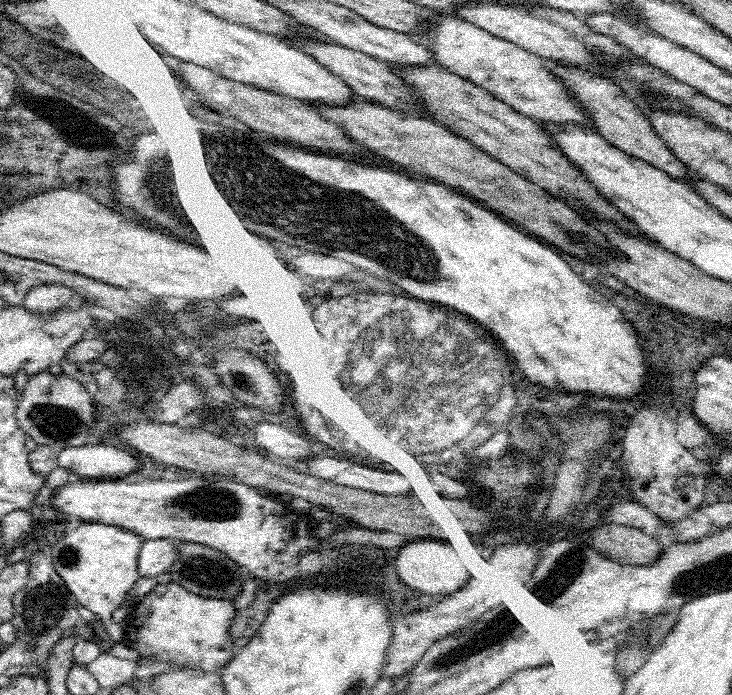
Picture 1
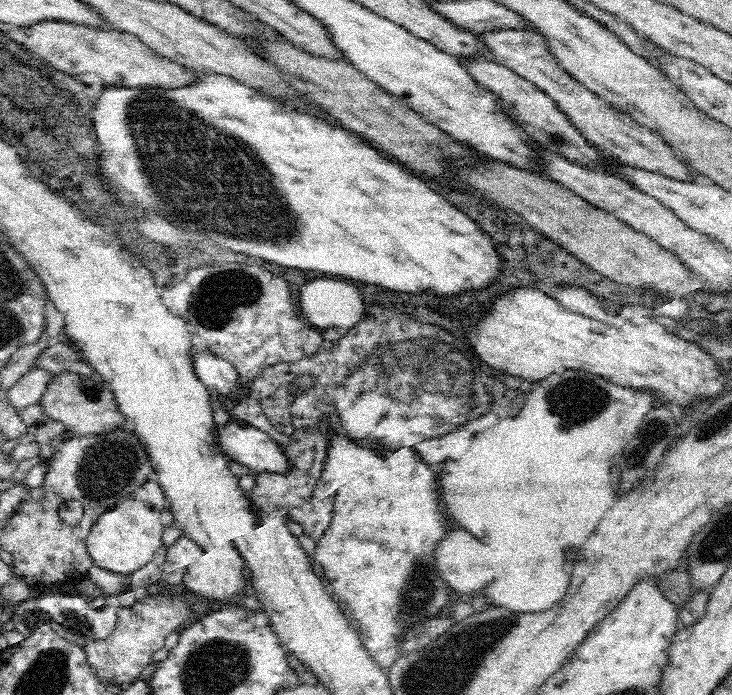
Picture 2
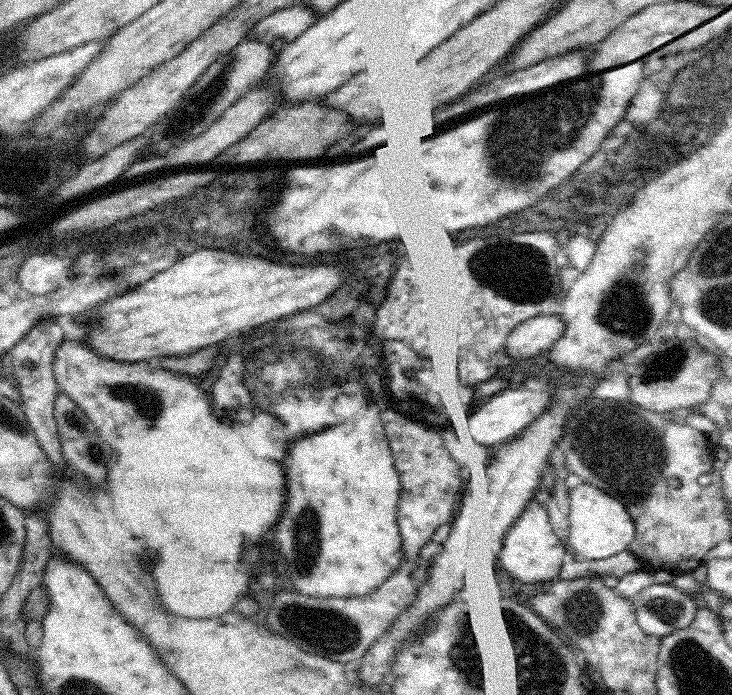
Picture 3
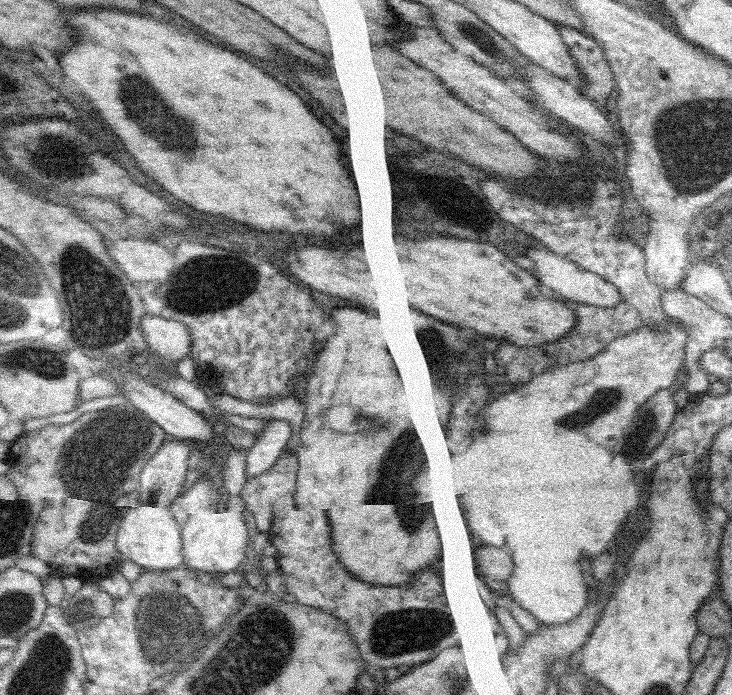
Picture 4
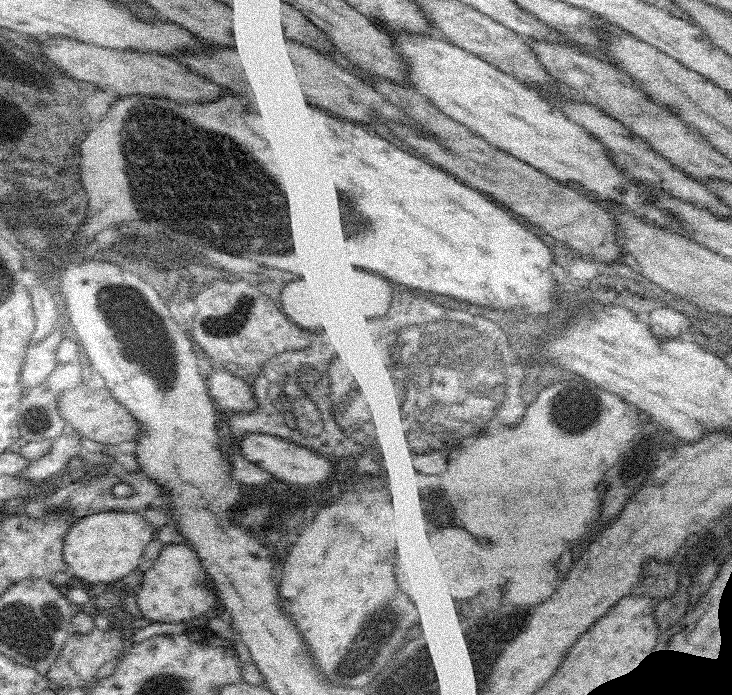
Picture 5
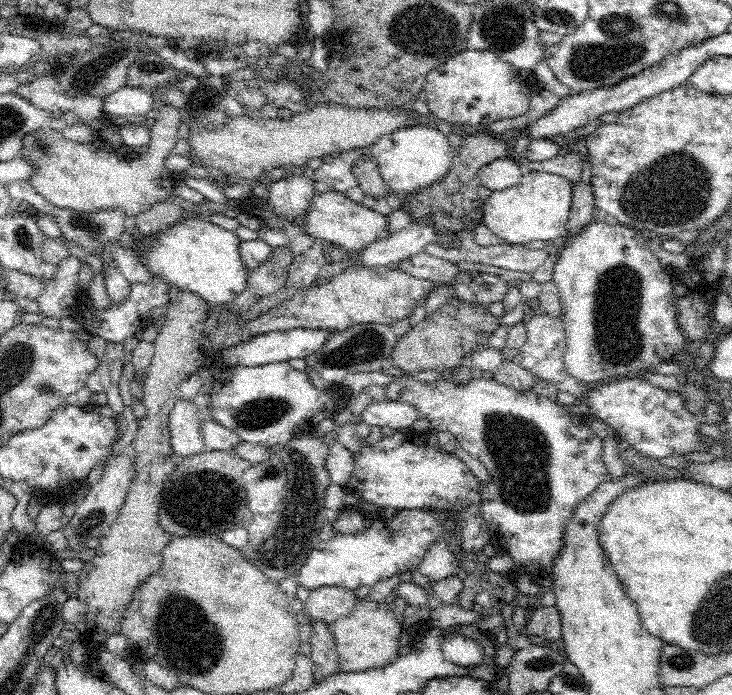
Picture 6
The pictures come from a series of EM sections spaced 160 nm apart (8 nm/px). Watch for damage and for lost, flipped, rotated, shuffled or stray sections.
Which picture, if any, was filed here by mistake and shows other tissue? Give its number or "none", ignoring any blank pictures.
6

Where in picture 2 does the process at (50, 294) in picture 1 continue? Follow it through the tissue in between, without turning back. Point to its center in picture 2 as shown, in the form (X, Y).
(31, 389)

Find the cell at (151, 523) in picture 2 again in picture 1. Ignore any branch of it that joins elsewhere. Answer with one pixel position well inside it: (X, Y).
(98, 560)

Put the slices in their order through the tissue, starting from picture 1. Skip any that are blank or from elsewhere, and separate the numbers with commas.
1, 5, 2, 3, 4

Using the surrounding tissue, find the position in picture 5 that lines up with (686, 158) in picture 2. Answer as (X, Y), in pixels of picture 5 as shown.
(714, 148)

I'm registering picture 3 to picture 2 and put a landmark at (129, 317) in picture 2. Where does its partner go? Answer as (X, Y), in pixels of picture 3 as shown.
(606, 298)

